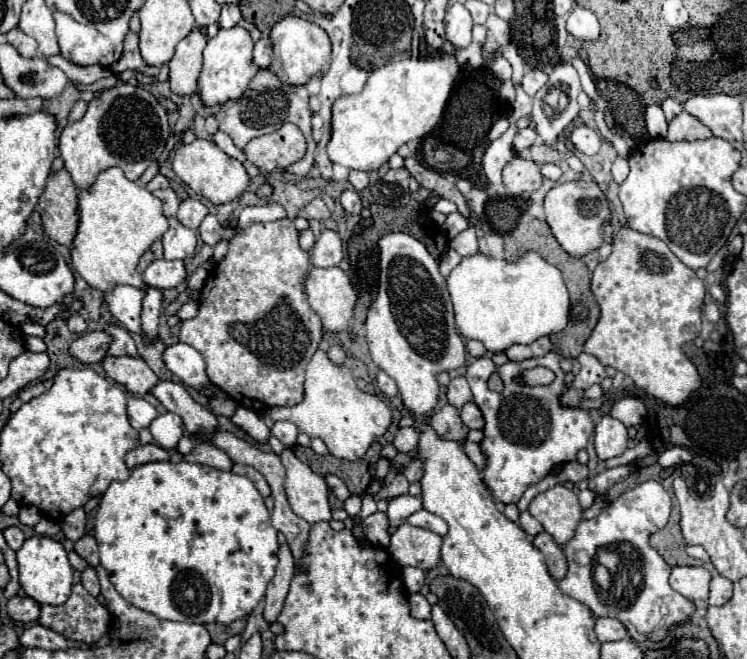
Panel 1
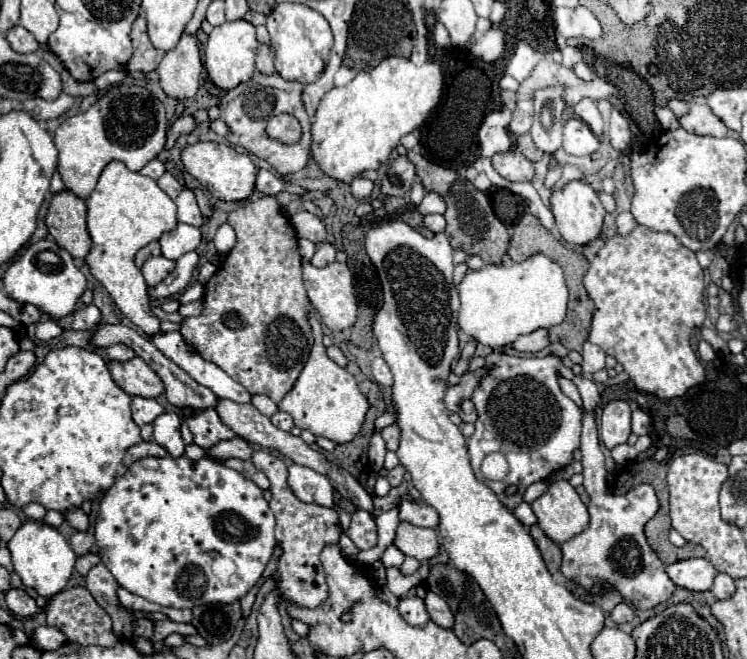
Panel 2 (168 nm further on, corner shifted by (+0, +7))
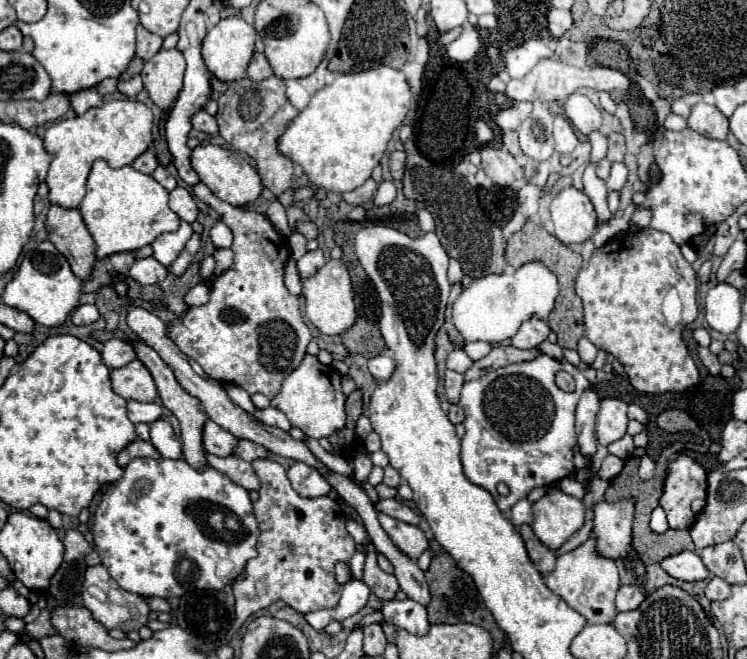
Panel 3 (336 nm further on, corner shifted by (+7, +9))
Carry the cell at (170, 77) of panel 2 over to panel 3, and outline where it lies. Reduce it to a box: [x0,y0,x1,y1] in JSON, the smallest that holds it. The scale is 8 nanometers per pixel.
[144,49,186,109]

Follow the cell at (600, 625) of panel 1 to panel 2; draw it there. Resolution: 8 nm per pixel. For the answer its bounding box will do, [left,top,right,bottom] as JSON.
[611,603,635,623]

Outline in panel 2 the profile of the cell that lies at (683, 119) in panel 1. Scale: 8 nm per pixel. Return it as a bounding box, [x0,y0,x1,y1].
[679,101,729,137]

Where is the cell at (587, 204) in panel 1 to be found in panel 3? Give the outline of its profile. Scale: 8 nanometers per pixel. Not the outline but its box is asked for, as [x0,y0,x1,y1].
[552,187,596,245]

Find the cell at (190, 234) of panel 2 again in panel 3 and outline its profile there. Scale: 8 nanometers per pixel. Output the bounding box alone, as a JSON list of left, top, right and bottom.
[152,221,192,267]

